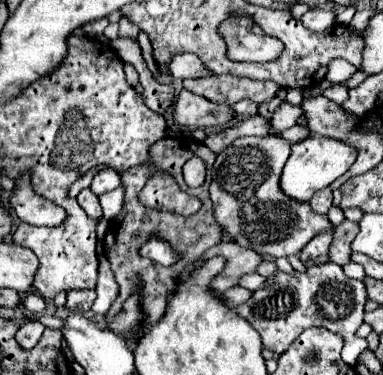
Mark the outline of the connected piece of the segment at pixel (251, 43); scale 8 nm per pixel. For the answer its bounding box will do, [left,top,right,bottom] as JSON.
[220,18,282,62]

